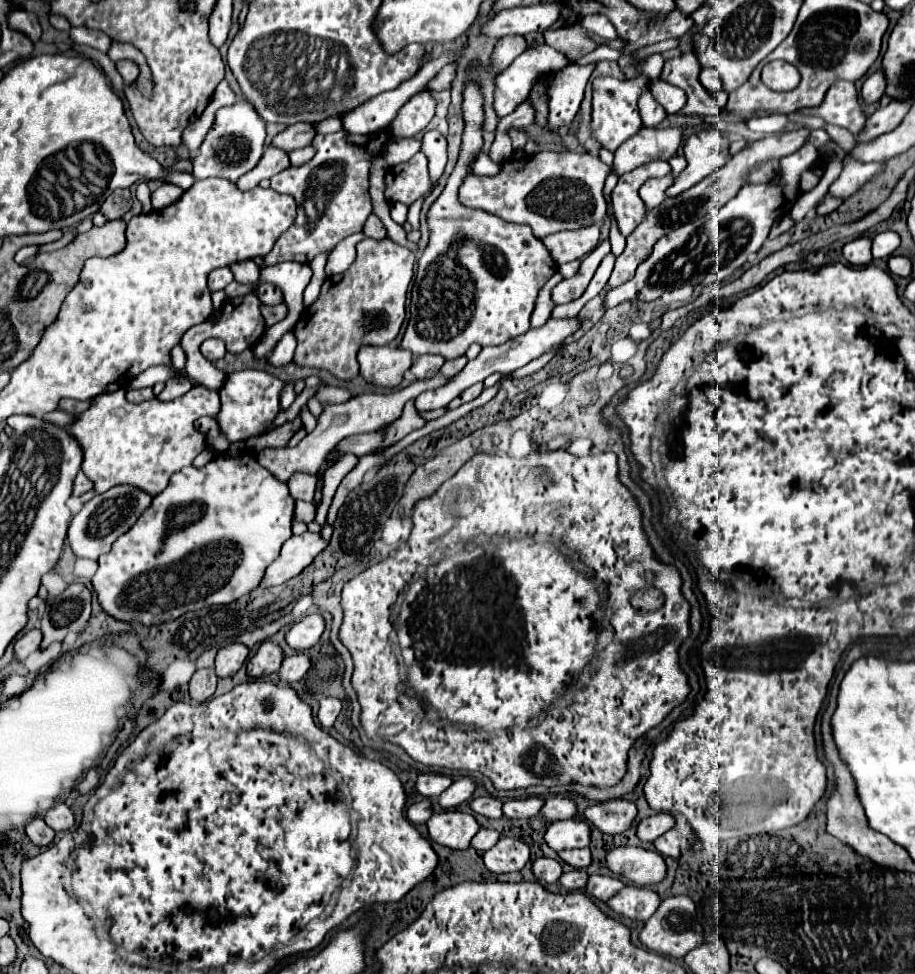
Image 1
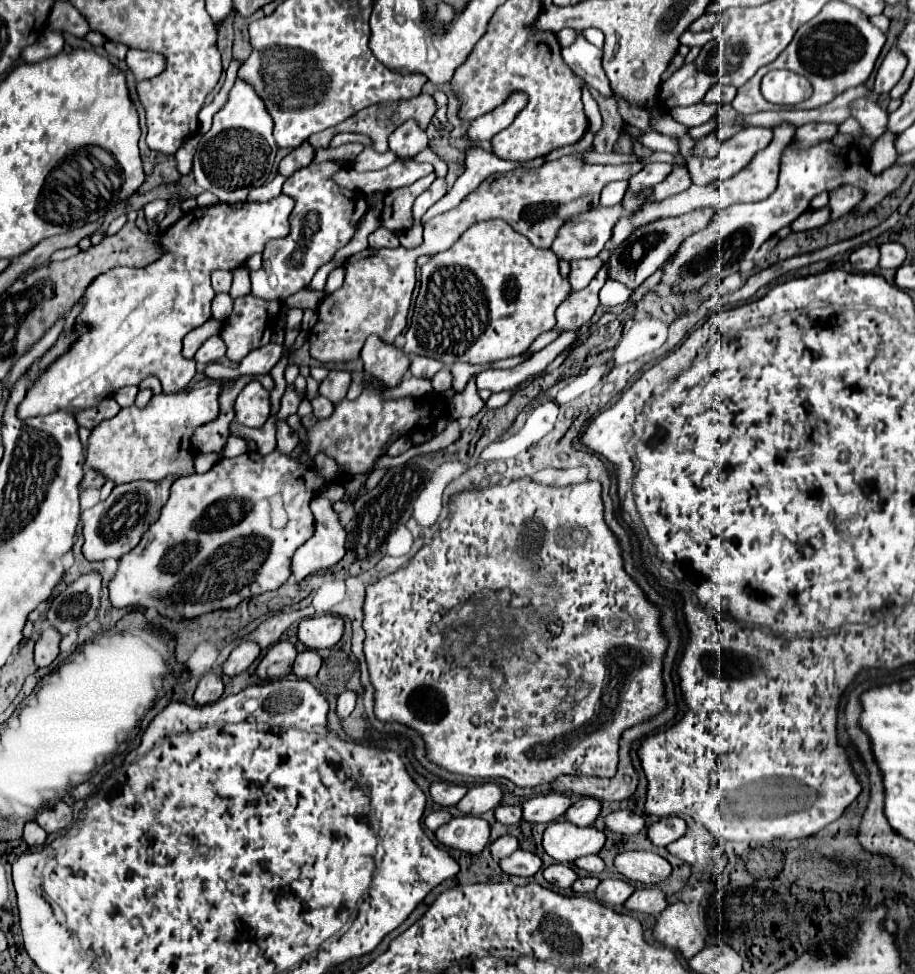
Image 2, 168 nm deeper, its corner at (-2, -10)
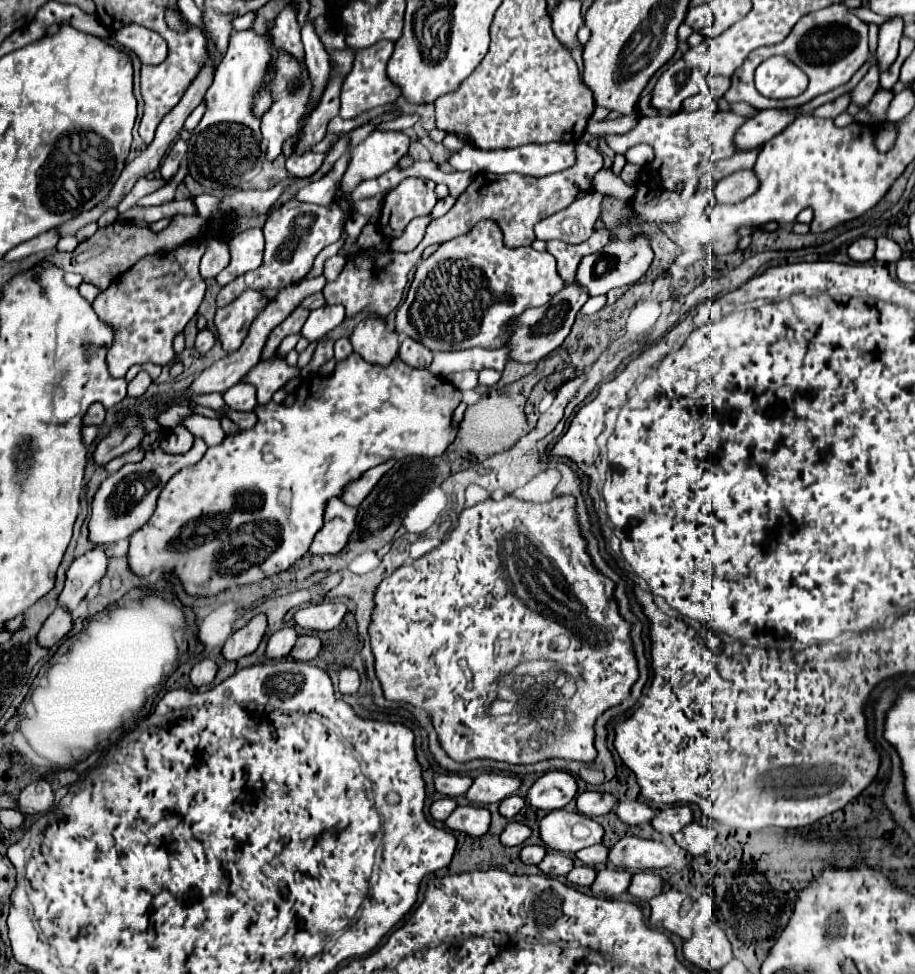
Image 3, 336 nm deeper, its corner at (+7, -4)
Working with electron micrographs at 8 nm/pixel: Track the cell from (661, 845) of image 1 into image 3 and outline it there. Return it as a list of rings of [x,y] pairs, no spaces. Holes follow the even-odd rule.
[[[690,823],[690,825],[686,825],[682,831],[678,831],[678,833],[674,835],[674,839],[676,839],[676,843],[678,843],[680,847],[684,847],[690,855],[702,855],[702,853],[706,853],[708,847],[710,847],[710,835],[712,835],[712,833],[714,833],[712,829],[702,827],[700,823]]]

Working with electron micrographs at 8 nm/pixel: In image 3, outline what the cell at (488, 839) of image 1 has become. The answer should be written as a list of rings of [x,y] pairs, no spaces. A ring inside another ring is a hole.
[[[510,823],[510,825],[504,829],[504,833],[502,833],[500,839],[502,839],[504,845],[512,847],[512,845],[524,843],[530,835],[532,835],[532,829],[530,829],[528,825],[522,825],[522,823]]]

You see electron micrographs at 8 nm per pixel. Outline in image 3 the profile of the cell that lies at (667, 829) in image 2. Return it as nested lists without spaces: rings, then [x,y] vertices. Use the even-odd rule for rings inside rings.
[[[674,805],[674,807],[668,807],[664,811],[658,811],[658,815],[652,819],[652,825],[660,833],[674,835],[692,821],[694,821],[694,813],[688,805],[678,805],[678,807]]]

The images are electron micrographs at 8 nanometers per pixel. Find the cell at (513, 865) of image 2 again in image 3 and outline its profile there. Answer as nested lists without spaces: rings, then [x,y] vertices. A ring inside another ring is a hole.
[[[526,845],[520,853],[520,859],[526,863],[526,865],[538,865],[546,855],[546,847],[542,845]]]

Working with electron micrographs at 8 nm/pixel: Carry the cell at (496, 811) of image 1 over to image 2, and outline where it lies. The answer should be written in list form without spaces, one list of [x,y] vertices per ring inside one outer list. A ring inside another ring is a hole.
[[[501,805],[495,809],[495,819],[503,825],[515,825],[521,821],[521,807],[509,807]]]

